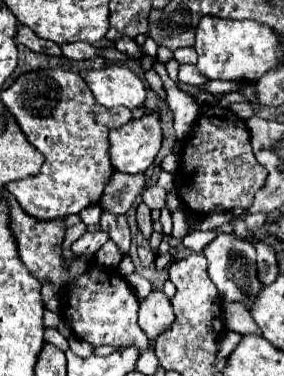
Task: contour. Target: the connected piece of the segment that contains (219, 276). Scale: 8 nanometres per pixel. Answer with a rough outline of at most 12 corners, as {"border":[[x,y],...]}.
{"border":[[234,235],[204,249],[224,301],[250,309],[262,291],[256,249]]}

